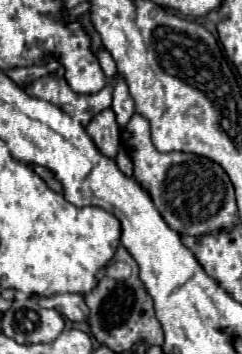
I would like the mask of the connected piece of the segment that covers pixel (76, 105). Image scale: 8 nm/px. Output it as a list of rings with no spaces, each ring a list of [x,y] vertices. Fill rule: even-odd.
[[[47,74],[43,78],[33,80],[25,86],[25,92],[29,96],[39,96],[41,100],[47,100],[55,106],[59,106],[63,112],[79,120],[83,126],[89,124],[89,120],[101,112],[103,108],[111,106],[111,86],[107,84],[97,94],[75,94],[65,78],[57,78],[57,74]]]

